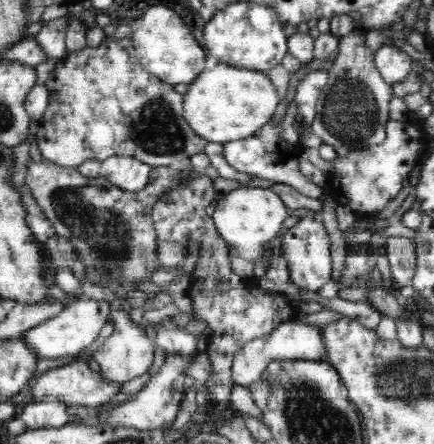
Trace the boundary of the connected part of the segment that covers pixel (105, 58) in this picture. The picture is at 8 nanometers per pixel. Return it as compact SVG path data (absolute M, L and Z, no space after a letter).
M107 32L103 42L96 47L85 46L82 50L67 52L66 55L57 63L57 66L45 82L45 88L48 90L50 101L46 111L43 113L39 121L39 128L35 134L36 143L42 158L48 160L61 167L78 168L84 161L97 160L102 163L106 159L113 156L134 157L136 160L142 161L144 164L152 167L173 167L173 169L182 169L182 167L190 167L190 157L194 154L204 152L205 145L208 143L206 139L196 135L196 132L186 123L183 116L183 95L176 92L173 85L164 83L158 76L147 72L140 63L138 56L135 54L132 37L115 39Z

